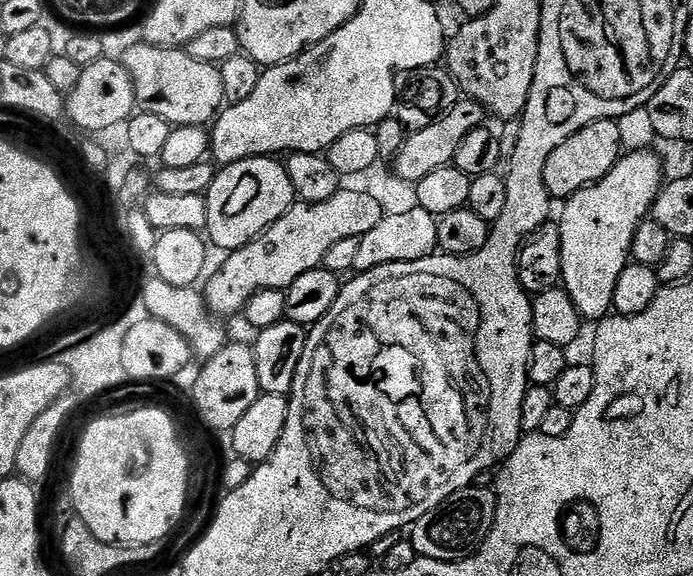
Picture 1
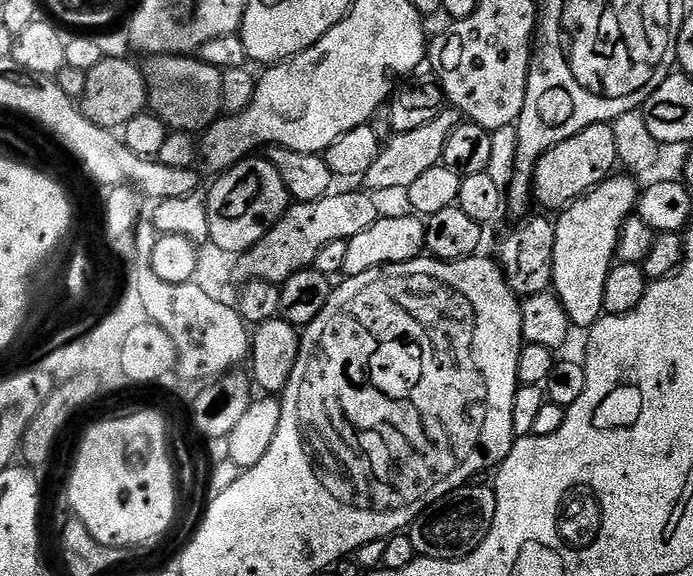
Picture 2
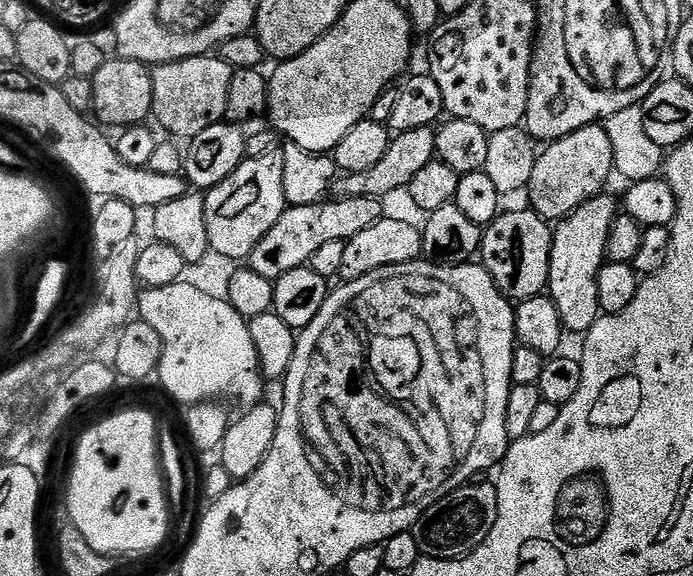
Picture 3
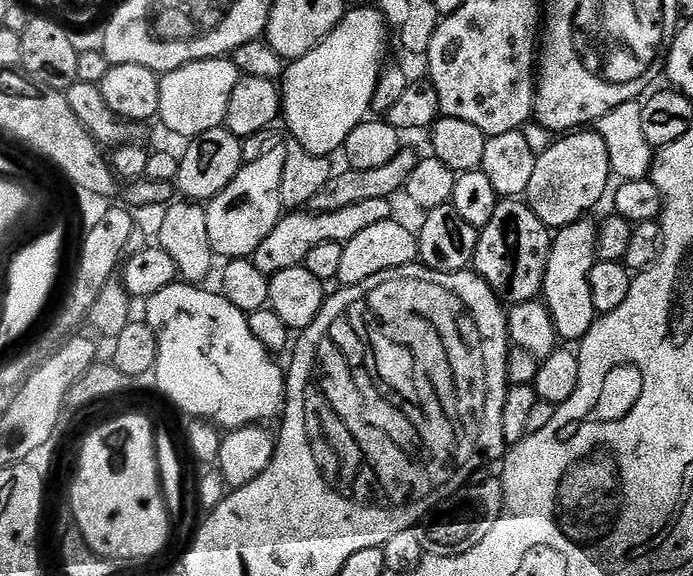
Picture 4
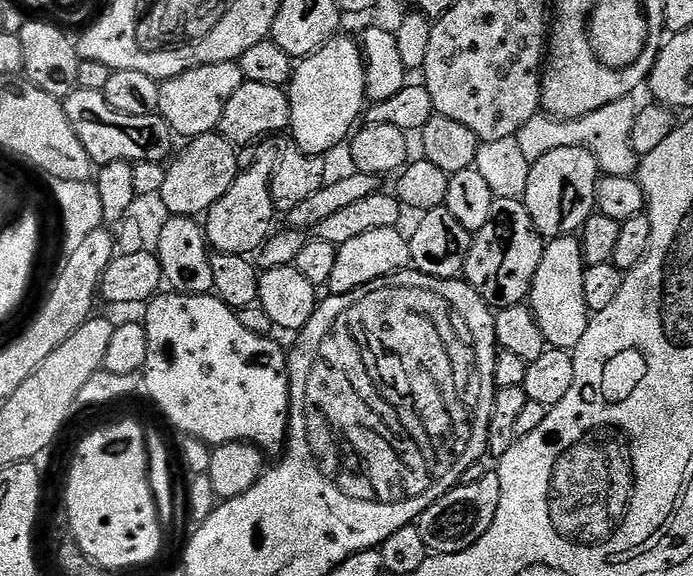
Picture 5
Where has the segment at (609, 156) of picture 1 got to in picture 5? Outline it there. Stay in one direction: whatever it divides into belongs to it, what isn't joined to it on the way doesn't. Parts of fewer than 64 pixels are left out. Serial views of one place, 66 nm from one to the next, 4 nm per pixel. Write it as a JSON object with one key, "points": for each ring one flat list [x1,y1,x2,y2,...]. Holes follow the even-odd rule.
{"points":[[562,146,562,150,550,150,550,154,532,161,530,182,526,182,522,199,541,236,555,238,579,233,597,211,596,187,601,179,598,162,588,148]]}

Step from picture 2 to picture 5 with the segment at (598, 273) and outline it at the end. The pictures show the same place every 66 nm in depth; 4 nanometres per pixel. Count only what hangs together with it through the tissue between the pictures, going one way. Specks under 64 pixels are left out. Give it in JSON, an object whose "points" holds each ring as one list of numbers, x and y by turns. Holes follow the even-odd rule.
{"points":[[575,235,557,236,545,243,544,257,542,262,538,262,538,274,534,274,527,303,549,348,574,349,578,342,582,342,582,334,586,334,590,313,586,306,586,293,582,291,585,267,582,246]]}

